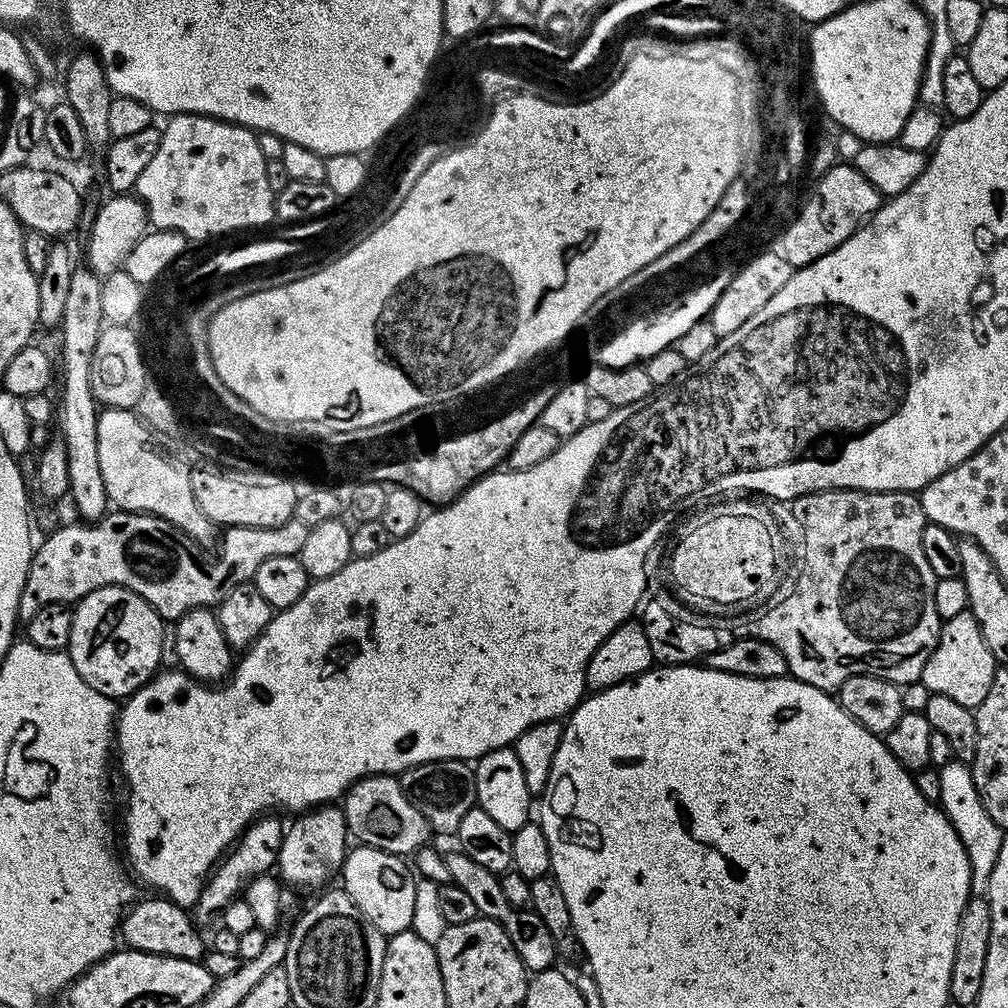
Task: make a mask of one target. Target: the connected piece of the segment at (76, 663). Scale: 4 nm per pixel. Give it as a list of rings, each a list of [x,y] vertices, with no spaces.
[[[108,584],[77,600],[71,611],[72,625],[66,651],[72,659],[74,670],[82,674],[82,682],[86,682],[86,686],[98,690],[98,694],[120,702],[133,696],[138,688],[144,687],[157,675],[161,667],[160,655],[164,648],[166,652],[166,621],[138,594],[128,588]]]

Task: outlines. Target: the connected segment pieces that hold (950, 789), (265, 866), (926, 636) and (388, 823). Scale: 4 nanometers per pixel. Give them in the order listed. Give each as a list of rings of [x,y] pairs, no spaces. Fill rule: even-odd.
[[[952,761],[941,765],[938,774],[940,778],[939,807],[943,809],[948,820],[954,826],[955,832],[967,852],[967,858],[971,864],[971,890],[973,895],[985,897],[989,888],[990,871],[997,862],[1001,842],[1006,838],[1004,830],[990,818],[990,814],[986,813],[977,787],[974,786],[969,765],[960,761]]]
[[[261,814],[245,828],[238,843],[219,861],[218,867],[209,875],[204,888],[201,890],[194,916],[201,925],[208,924],[217,919],[218,913],[224,909],[231,900],[237,899],[256,876],[268,874],[277,867],[280,859],[280,847],[284,837],[285,825],[280,824],[276,814]]]
[[[830,488],[827,492],[811,492],[805,496],[797,496],[791,501],[791,505],[794,518],[798,518],[798,523],[802,526],[802,534],[806,534],[806,558],[802,570],[795,577],[796,585],[789,596],[782,597],[773,608],[766,609],[761,616],[735,625],[735,635],[753,636],[762,642],[770,642],[770,646],[774,646],[774,650],[779,650],[782,658],[786,658],[786,666],[793,680],[801,680],[829,694],[840,689],[846,678],[855,676],[877,676],[901,686],[919,680],[930,654],[934,654],[942,623],[938,610],[934,610],[936,575],[934,570],[930,570],[930,562],[926,562],[926,553],[922,550],[922,530],[926,521],[919,495],[910,492],[860,492],[857,488]]]
[[[395,775],[364,776],[345,792],[342,807],[349,835],[365,847],[382,849],[392,855],[410,856],[431,841],[429,823],[406,798]]]

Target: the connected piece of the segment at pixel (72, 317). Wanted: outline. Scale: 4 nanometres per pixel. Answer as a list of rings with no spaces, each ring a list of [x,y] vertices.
[[[78,266],[74,270],[74,279],[70,282],[64,317],[59,322],[59,327],[64,328],[64,393],[58,396],[59,435],[68,455],[70,501],[72,500],[77,514],[80,515],[77,517],[84,522],[100,520],[110,508],[106,486],[102,482],[102,466],[98,466],[100,412],[96,395],[92,392],[92,359],[100,333],[106,327],[102,314],[103,289],[101,277],[87,266]]]

